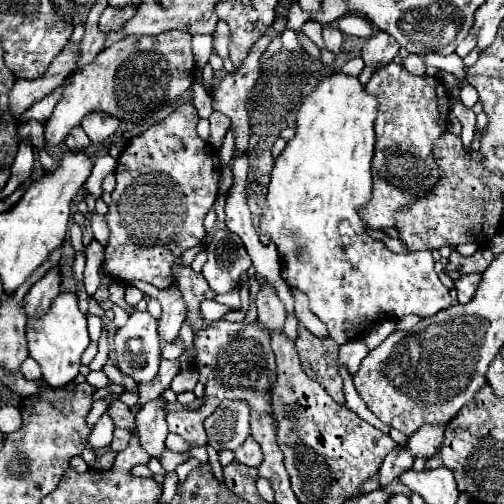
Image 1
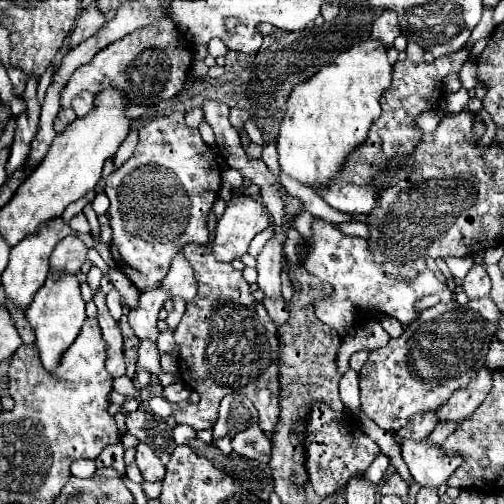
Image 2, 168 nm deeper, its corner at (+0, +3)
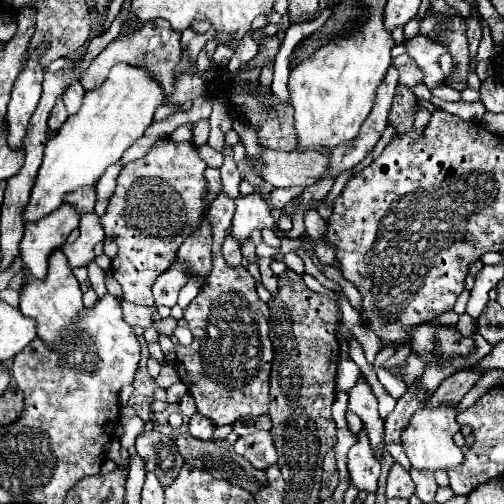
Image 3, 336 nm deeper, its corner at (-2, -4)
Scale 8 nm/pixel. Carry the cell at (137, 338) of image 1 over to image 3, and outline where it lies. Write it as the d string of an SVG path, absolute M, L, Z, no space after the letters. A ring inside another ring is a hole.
M176 256L176 260L172 262L172 268L168 268L168 272L162 272L152 286L156 306L170 306L172 308L176 304L180 288L188 282L188 278L190 276L188 276L186 262Z

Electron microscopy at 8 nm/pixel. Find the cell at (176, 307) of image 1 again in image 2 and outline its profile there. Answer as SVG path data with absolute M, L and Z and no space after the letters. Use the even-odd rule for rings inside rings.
M178 253L172 261L172 267L168 271L168 275L162 281L162 287L166 289L166 293L170 293L172 299L180 297L186 303L194 299L196 295L196 279L194 279L194 271L190 267L190 263L184 259L182 253Z

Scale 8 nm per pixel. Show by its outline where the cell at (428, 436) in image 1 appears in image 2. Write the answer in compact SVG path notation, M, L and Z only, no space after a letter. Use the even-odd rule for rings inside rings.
M482 369L478 373L478 377L474 377L474 381L470 381L470 385L462 391L456 391L450 401L446 405L442 405L436 413L438 423L444 421L454 421L460 423L466 417L470 417L474 413L474 409L484 401L484 397L488 395L492 387L492 377L490 377L490 369Z

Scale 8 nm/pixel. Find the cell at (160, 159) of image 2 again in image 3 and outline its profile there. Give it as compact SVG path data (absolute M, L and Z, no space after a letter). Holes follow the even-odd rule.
M162 138L156 142L156 146L140 160L134 160L124 166L124 170L118 176L116 192L112 194L108 208L104 212L102 226L108 230L108 234L118 244L118 254L112 260L112 274L120 282L124 290L124 300L132 304L142 306L154 306L152 300L152 284L154 280L170 268L180 244L196 230L200 224L200 216L204 212L204 192L206 192L206 180L204 180L204 168L206 162L198 156L198 148L192 142L172 142L170 138Z

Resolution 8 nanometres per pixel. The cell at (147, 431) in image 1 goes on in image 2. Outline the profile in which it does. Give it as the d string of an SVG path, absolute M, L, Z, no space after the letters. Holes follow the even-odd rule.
M138 443L136 447L136 465L144 477L144 481L160 481L164 477L164 465L160 463L160 459L154 455L154 451L148 445Z

